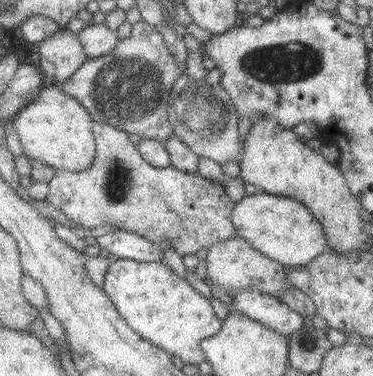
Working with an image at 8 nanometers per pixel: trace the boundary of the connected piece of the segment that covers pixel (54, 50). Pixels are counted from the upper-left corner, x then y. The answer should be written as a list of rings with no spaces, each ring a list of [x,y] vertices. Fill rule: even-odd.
[[[61,29],[40,45],[43,61],[49,61],[56,66],[55,79],[61,84],[90,60],[86,46],[82,43],[79,33],[70,29]]]

